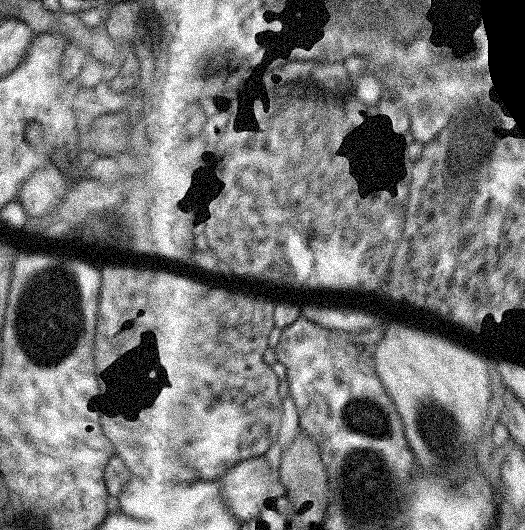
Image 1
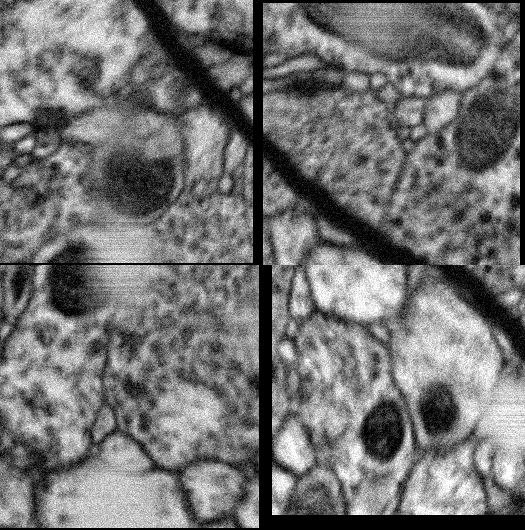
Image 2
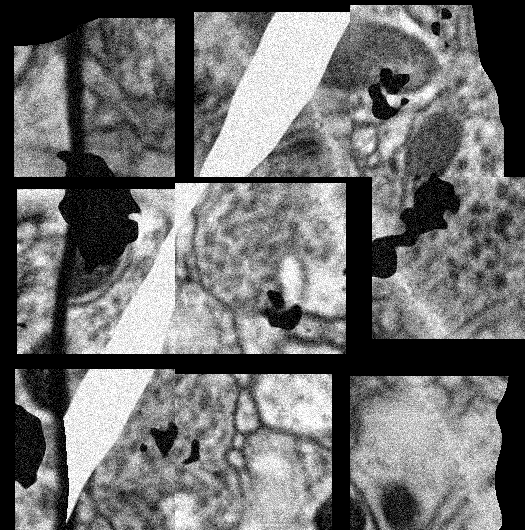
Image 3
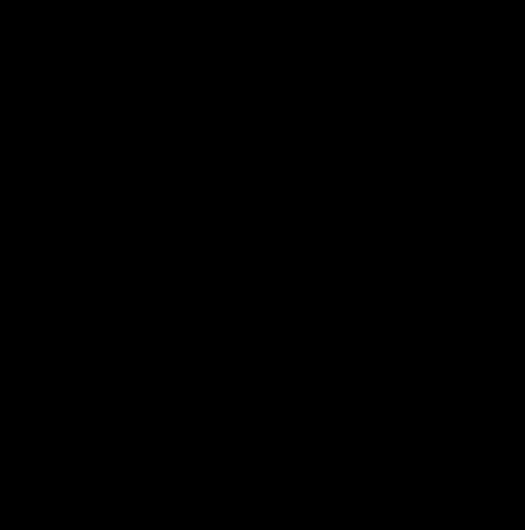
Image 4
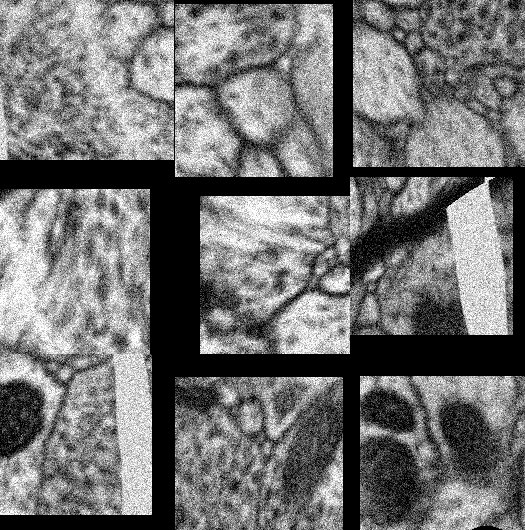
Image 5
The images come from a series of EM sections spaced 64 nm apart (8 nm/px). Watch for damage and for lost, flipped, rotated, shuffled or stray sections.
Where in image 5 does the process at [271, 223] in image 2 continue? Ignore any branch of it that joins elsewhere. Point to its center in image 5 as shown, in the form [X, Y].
[130, 26]

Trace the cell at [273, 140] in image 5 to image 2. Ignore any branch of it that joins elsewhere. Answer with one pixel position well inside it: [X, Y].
[211, 486]

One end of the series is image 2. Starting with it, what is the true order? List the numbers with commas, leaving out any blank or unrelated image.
2, 3, 1, 5

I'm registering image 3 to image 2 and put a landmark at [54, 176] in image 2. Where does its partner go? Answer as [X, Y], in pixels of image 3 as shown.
[28, 272]

